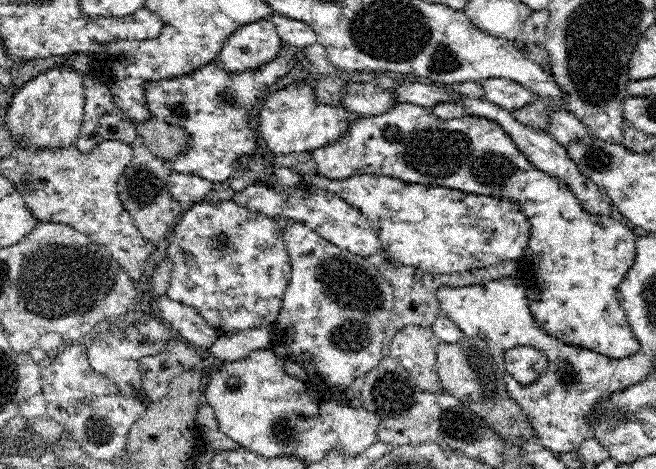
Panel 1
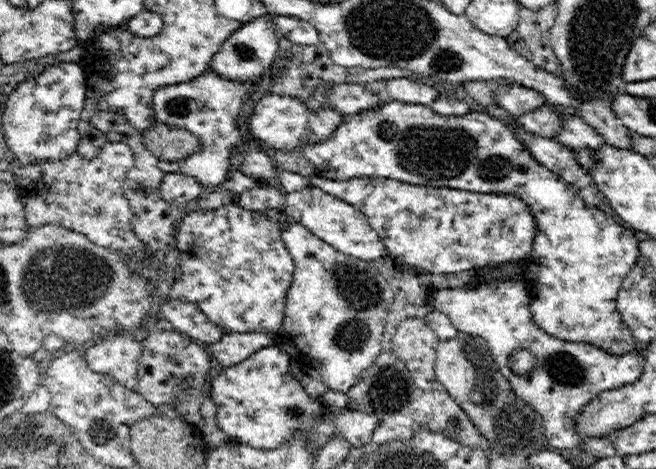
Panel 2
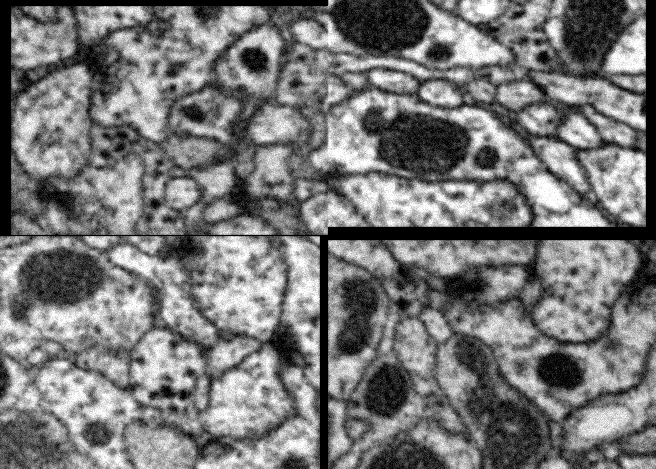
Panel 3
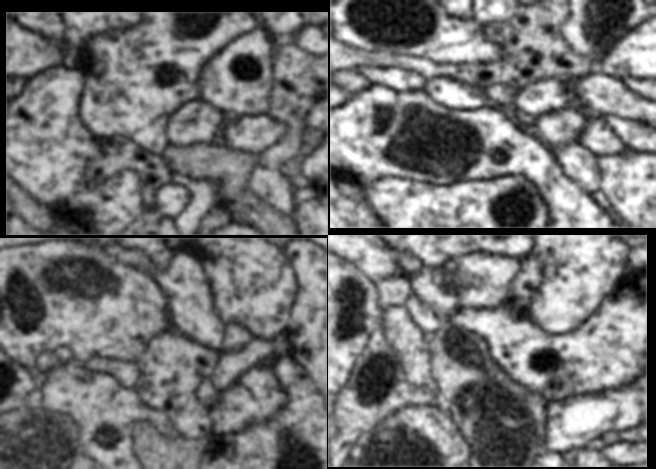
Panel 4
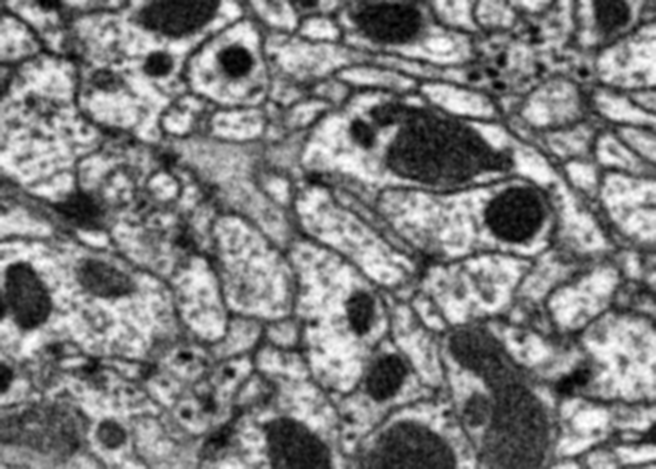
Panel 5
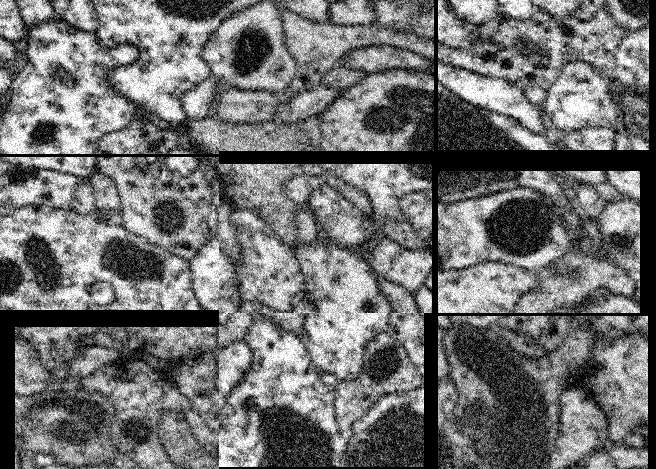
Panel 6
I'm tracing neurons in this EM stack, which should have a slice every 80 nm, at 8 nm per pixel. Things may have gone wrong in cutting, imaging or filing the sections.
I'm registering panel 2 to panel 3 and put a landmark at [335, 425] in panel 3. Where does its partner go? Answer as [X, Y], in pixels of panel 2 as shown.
[336, 420]

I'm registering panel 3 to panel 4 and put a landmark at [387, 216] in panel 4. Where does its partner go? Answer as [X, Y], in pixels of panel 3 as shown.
[375, 215]

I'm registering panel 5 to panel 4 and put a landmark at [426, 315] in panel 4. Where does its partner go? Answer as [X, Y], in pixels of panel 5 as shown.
[436, 318]

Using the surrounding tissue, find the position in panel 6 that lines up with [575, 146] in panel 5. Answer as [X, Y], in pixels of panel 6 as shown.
[589, 140]

